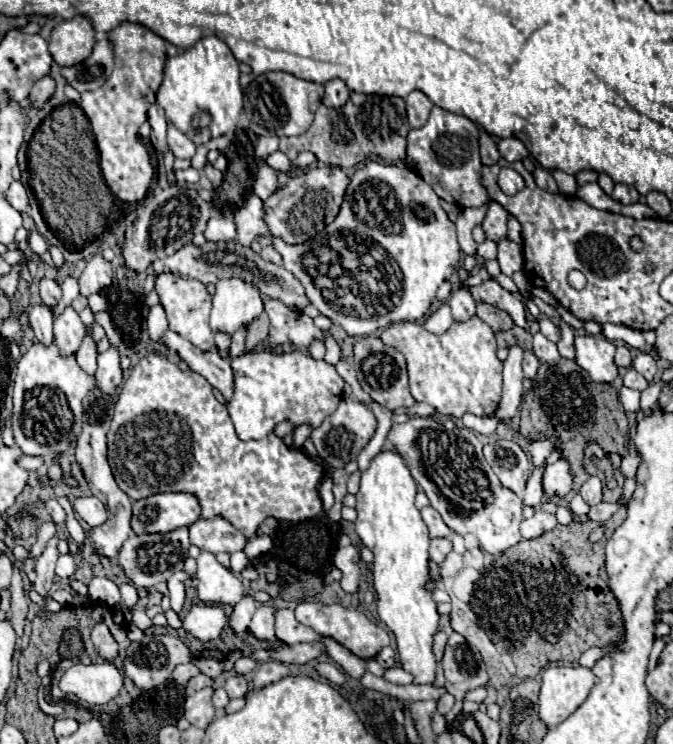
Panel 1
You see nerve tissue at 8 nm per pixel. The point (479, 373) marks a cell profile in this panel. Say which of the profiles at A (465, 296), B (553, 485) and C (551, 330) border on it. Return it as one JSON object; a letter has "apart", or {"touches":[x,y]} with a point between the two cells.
{"A":{"touches":[465,319]},"B":"apart","C":"apart"}

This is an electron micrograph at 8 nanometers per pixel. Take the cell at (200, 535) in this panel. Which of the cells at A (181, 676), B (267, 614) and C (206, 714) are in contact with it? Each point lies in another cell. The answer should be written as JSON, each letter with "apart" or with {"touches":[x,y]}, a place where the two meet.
{"A":"apart","B":"apart","C":"apart"}

